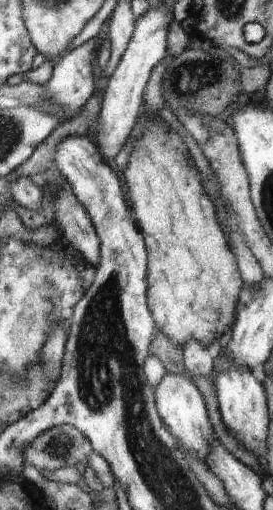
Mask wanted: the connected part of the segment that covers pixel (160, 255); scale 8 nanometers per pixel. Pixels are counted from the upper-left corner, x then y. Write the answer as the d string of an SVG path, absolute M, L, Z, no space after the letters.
M157 122L153 124L142 123L142 126L146 126L142 133L142 136L135 141L134 150L131 150L131 155L129 157L129 165L127 169L123 172L125 175L126 183L129 187L129 195L131 196L131 206L130 209L135 216L140 232L144 237L144 244L146 245L146 252L148 257L147 264L147 303L149 311L151 312L152 318L154 319L156 329L159 332L163 332L169 341L181 346L191 340L197 340L201 345L204 345L207 349L217 347L218 338L226 337L231 335L232 327L234 324L234 310L237 303L239 292L244 287L243 280L241 279L239 268L233 255L233 252L228 246L228 241L226 240L226 235L224 234L220 221L216 215L216 209L214 208L214 203L209 199L206 194L205 187L203 187L200 182L199 171L189 155L189 151L186 147L185 142L182 138L173 131L170 131L165 125L159 125Z

